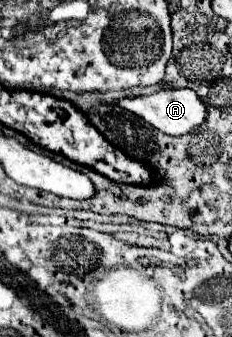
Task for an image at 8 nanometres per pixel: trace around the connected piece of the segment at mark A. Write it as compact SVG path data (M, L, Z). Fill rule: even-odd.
M178 88L178 90L160 90L156 94L150 96L140 96L140 98L124 98L120 100L120 106L124 110L130 110L132 114L144 118L150 126L154 126L156 130L170 134L170 136L182 136L192 132L196 126L200 126L206 116L208 116L208 108L202 102L202 98L190 90L190 88Z

